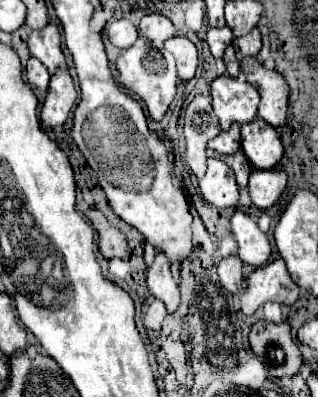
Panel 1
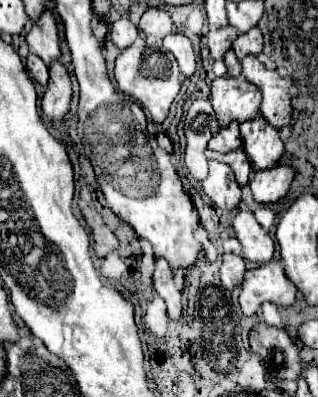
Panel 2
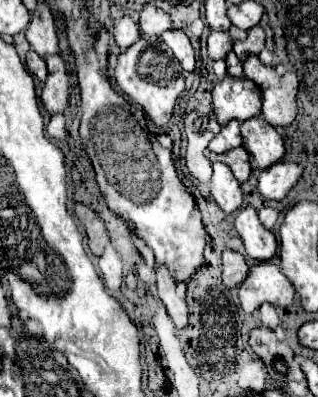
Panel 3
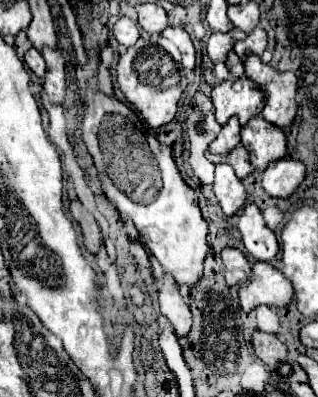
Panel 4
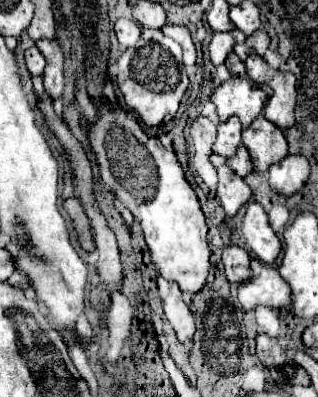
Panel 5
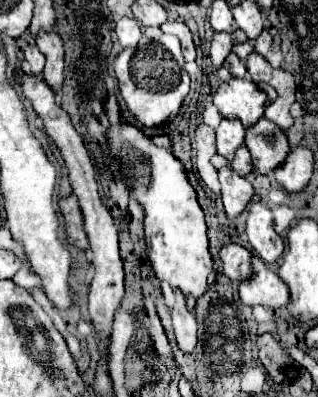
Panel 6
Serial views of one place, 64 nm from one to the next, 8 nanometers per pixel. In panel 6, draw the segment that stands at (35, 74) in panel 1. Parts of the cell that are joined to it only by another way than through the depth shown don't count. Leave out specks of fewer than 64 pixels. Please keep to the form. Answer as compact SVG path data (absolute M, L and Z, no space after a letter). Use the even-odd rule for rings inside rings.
M28 46L24 50L24 68L26 72L30 74L42 74L42 68L44 68L44 56L42 52L36 48L36 46Z

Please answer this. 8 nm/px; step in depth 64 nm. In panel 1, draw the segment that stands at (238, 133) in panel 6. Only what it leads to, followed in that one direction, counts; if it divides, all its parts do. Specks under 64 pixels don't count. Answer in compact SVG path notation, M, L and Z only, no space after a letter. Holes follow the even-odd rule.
M232 124L230 130L222 130L216 138L208 142L208 148L218 154L234 154L240 150L240 124Z

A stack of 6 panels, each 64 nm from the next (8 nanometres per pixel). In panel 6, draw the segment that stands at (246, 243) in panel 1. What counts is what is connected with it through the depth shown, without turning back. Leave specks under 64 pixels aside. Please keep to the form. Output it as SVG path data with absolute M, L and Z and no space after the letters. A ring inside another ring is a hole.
M260 202L252 204L252 208L248 212L246 234L248 234L254 254L258 258L262 258L264 262L274 264L282 256L284 242L282 242L280 234L274 230L272 210L266 208L264 204L260 204Z

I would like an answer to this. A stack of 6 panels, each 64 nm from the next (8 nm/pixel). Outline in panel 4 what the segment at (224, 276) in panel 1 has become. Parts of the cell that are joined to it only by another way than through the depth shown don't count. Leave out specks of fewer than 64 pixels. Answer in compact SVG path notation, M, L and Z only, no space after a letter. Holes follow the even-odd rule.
M224 248L222 260L226 266L226 282L228 286L240 286L250 276L250 262L238 248Z

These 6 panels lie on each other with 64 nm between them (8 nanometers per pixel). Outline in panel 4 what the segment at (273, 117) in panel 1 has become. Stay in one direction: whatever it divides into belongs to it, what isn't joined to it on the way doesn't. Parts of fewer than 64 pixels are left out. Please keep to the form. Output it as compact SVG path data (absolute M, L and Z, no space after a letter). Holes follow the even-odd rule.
M256 54L244 60L246 76L254 80L266 92L266 106L262 116L276 124L278 128L286 128L294 122L296 116L296 76L292 72L278 72L276 68L264 64Z

